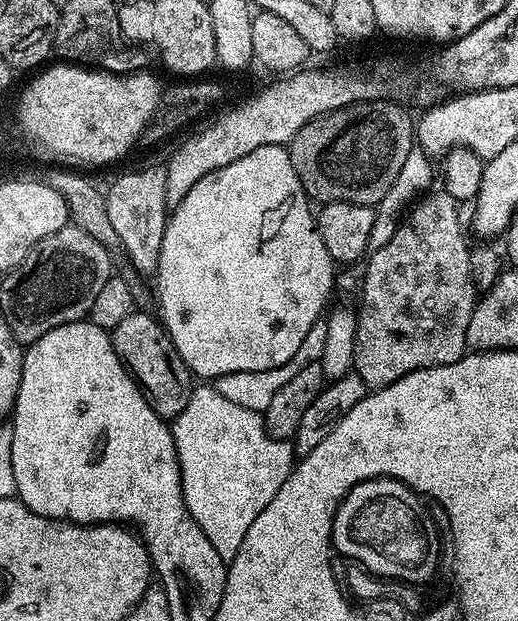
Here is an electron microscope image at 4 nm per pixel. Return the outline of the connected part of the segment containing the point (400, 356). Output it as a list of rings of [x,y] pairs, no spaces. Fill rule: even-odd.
[[[433,190],[428,194],[422,195],[408,209],[407,215],[398,223],[395,230],[395,238],[391,238],[391,242],[387,242],[387,246],[372,249],[371,255],[368,257],[369,265],[365,268],[365,281],[361,284],[361,304],[357,312],[357,333],[355,334],[355,354],[353,355],[352,371],[359,378],[363,378],[366,389],[376,390],[391,386],[391,382],[395,382],[399,378],[403,378],[407,374],[411,374],[415,370],[423,370],[424,368],[434,368],[435,366],[447,366],[454,364],[467,352],[467,322],[471,322],[471,314],[473,313],[473,305],[479,299],[479,293],[471,282],[471,266],[469,265],[469,249],[470,241],[465,241],[465,232],[461,229],[461,216],[457,213],[459,208],[458,201],[454,200],[451,194],[447,194],[443,190]]]

